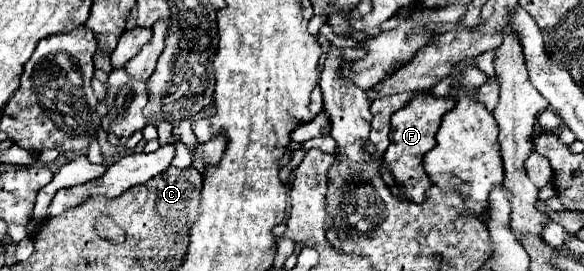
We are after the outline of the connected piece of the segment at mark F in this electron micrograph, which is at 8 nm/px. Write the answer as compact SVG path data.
M417 95L411 105L405 105L391 117L391 145L383 155L381 175L387 187L393 191L393 195L399 195L399 187L403 191L405 199L411 199L415 203L425 201L427 189L433 185L423 169L423 155L435 147L435 133L441 125L443 113L451 111L455 105L455 99L449 97L433 97L433 95Z

